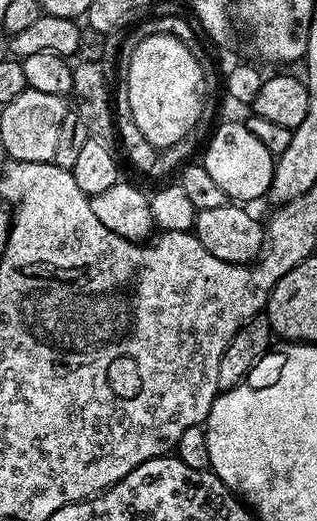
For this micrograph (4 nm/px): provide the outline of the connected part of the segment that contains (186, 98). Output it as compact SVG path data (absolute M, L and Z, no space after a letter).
M171 34L148 36L135 48L124 71L124 83L132 118L148 144L164 151L191 137L206 102L206 73L196 56Z

